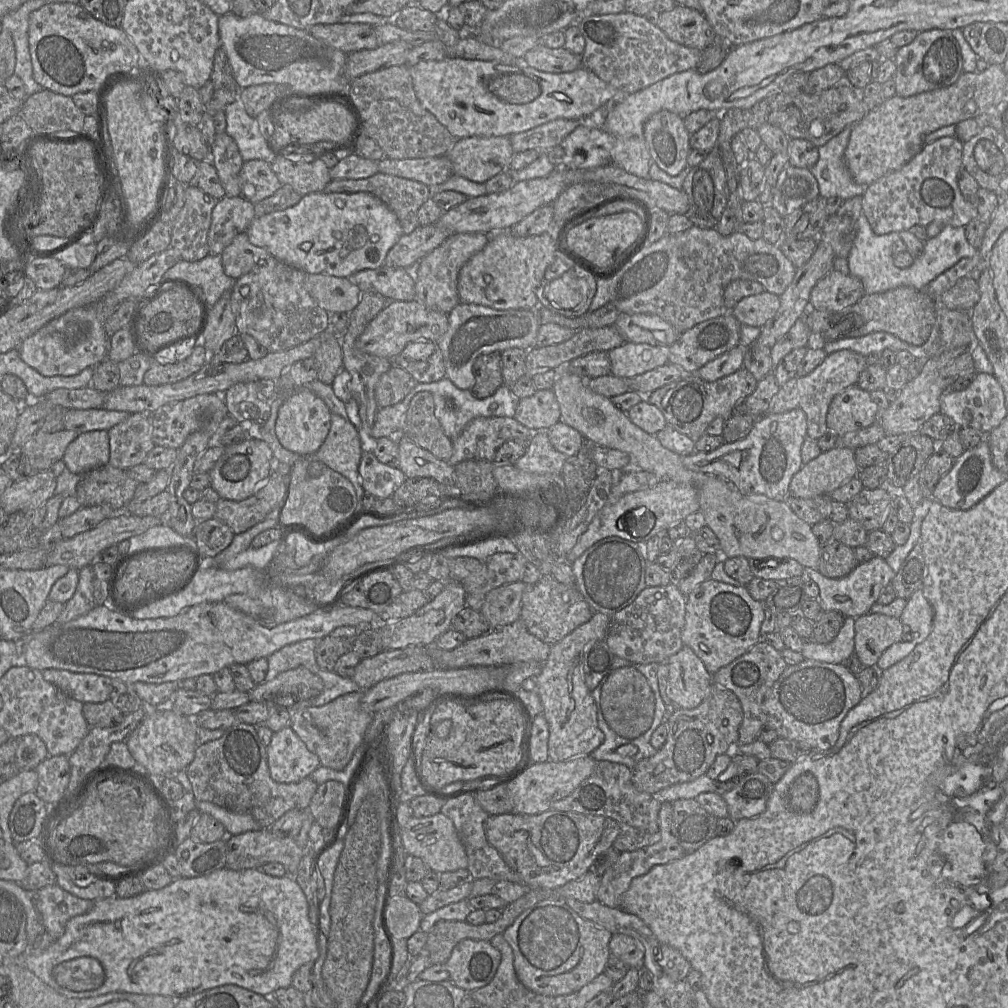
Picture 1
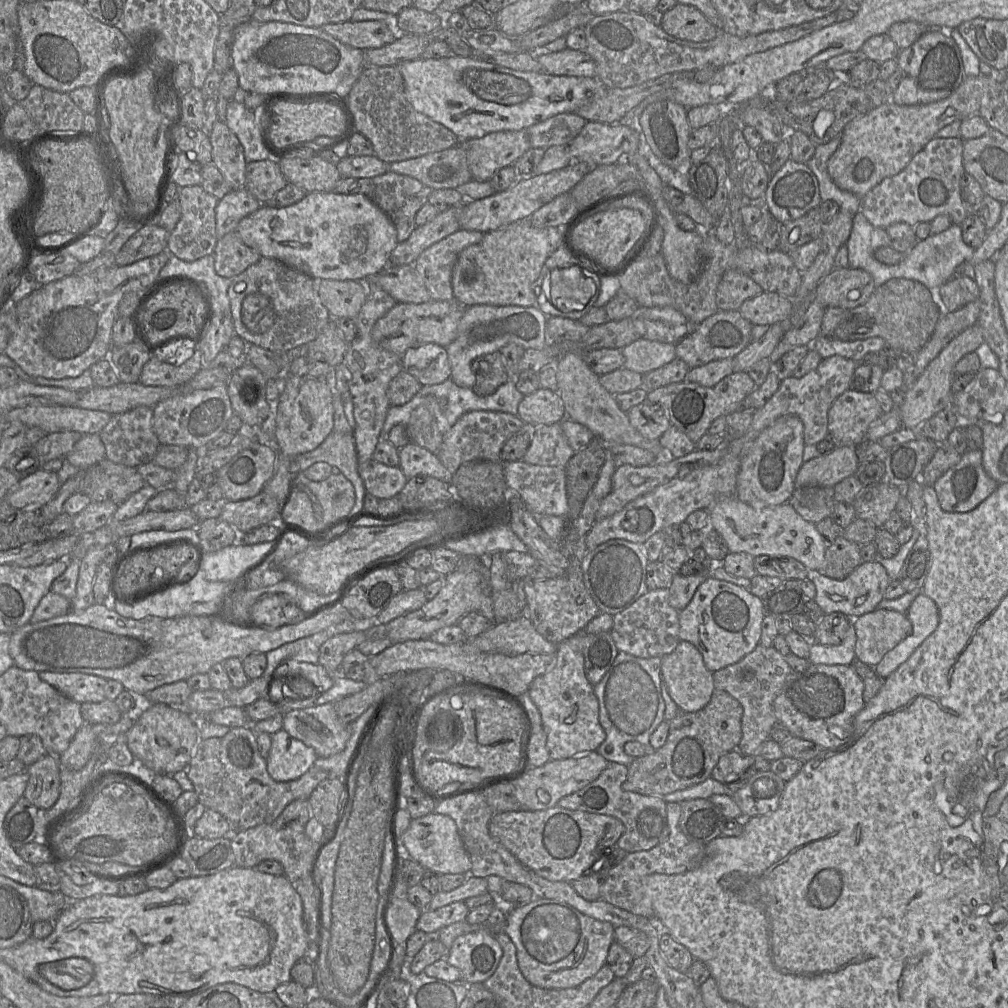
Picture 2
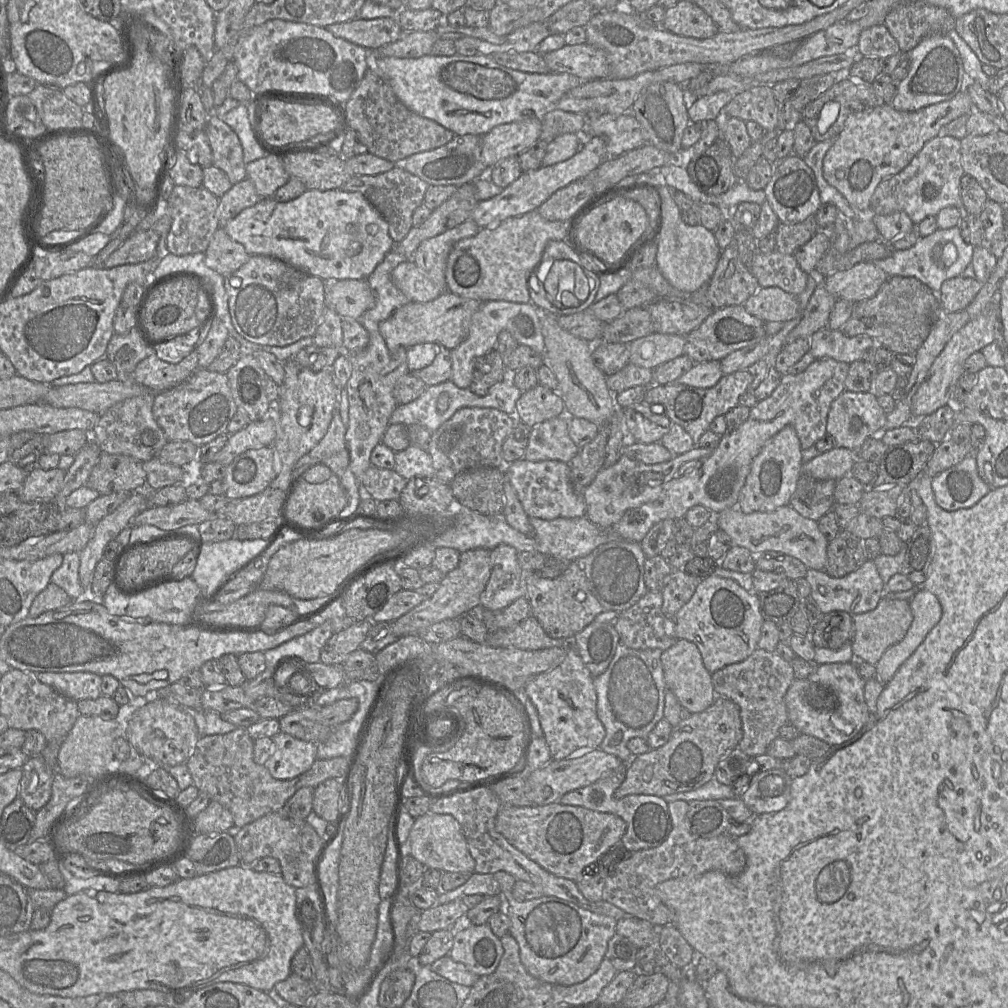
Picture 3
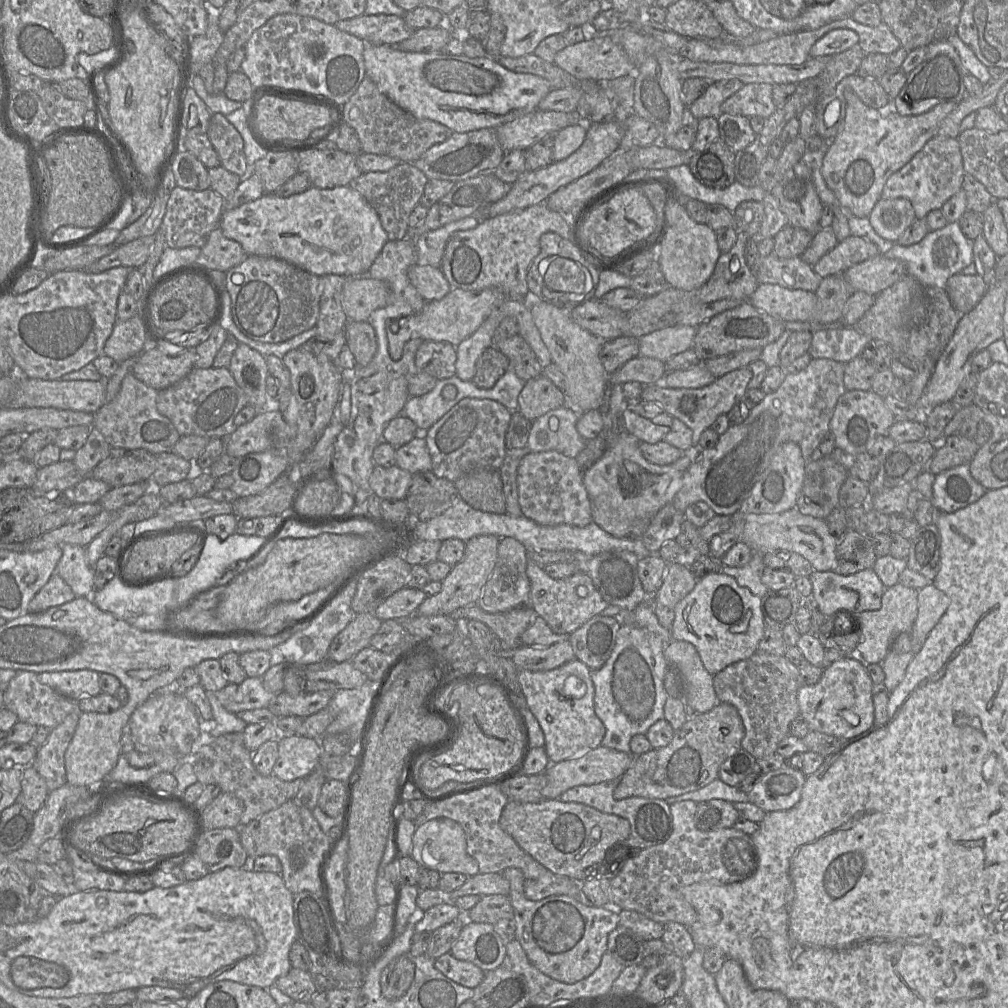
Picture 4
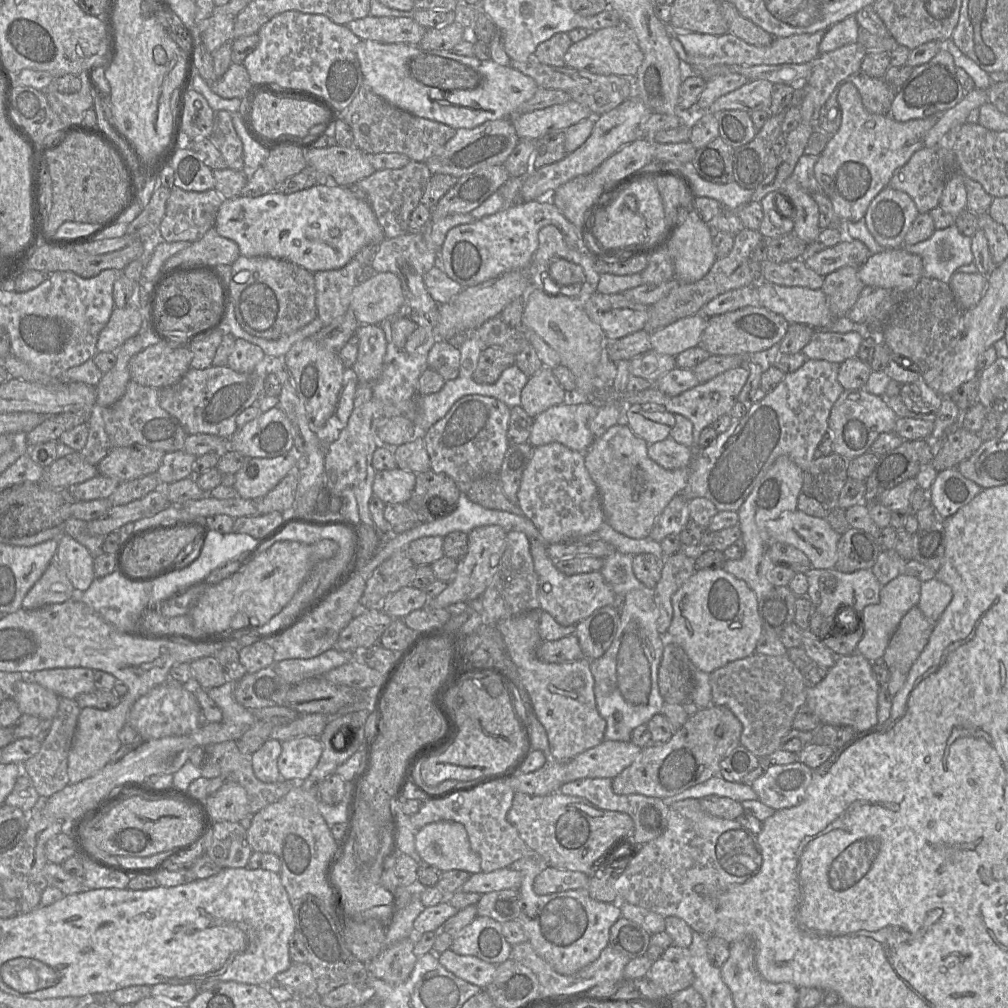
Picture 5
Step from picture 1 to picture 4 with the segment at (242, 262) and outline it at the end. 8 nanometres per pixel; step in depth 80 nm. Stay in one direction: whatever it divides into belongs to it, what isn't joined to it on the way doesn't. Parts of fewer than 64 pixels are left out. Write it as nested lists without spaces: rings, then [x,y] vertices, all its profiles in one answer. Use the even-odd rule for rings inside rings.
[[[216,227],[209,235],[206,244],[201,248],[201,253],[196,259],[203,270],[220,270],[227,272],[239,265],[247,254],[242,246],[223,235],[220,227]]]

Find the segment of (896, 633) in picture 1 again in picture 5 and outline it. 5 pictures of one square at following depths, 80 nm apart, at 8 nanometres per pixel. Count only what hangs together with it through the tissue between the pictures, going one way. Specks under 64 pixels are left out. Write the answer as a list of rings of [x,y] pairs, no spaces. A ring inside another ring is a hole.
[[[901,574],[881,587],[877,604],[866,606],[862,611],[863,636],[857,645],[857,653],[872,663],[881,663],[881,659],[906,613],[919,603],[922,582],[911,575]]]

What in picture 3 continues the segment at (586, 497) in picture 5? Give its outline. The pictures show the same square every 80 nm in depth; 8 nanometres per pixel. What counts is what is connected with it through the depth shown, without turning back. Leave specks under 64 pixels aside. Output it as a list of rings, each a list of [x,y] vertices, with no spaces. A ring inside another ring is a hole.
[[[524,458],[504,465],[504,473],[516,491],[517,497],[529,517],[552,520],[555,518],[581,518],[586,515],[583,494],[577,494],[570,481],[567,463],[557,460],[528,461]]]

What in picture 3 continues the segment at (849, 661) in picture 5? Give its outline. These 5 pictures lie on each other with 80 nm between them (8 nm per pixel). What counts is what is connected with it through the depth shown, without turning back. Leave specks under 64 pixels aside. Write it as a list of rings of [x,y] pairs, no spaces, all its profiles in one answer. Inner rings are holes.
[[[862,661],[821,664],[809,677],[793,681],[786,693],[785,703],[788,722],[794,725],[800,734],[814,736],[831,746],[839,746],[854,738],[868,725],[871,721],[871,714],[864,696],[866,680],[860,676],[856,662]]]

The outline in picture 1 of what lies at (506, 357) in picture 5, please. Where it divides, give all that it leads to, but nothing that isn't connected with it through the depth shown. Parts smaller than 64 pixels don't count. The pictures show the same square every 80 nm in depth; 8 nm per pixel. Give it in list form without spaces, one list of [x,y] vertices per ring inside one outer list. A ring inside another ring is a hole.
[[[492,352],[478,356],[473,364],[473,374],[473,396],[484,399],[493,395],[503,385],[501,353]]]

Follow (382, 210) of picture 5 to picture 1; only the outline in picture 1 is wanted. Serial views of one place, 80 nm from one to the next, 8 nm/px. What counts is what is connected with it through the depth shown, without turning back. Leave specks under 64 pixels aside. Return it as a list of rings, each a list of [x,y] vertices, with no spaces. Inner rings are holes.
[[[381,172],[363,179],[334,179],[327,184],[323,191],[329,193],[368,192],[376,196],[396,214],[403,233],[406,235],[412,233],[419,226],[418,210],[431,198],[431,189],[427,185],[415,180]]]

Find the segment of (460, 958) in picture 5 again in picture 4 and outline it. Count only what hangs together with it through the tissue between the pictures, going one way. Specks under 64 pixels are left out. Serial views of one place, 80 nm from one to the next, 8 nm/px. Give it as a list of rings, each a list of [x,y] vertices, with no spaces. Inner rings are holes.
[[[450,952],[436,959],[434,965],[450,980],[471,989],[477,987],[485,977],[485,972],[478,966],[458,960]]]

